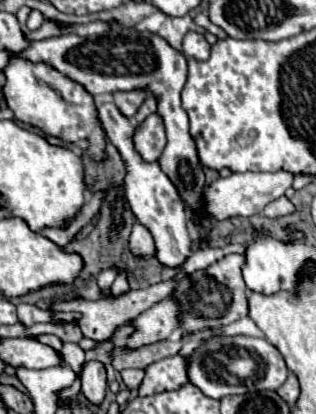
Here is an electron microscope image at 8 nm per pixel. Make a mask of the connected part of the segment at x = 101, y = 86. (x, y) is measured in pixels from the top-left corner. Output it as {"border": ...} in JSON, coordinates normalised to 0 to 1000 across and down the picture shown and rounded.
{"border":[[[411,68],[386,77],[335,77],[278,92],[209,82],[209,87],[120,97],[101,101],[101,111],[89,111],[70,126],[70,135],[95,140],[101,150],[158,150],[158,159],[171,159],[215,188],[253,198],[291,232],[373,217],[424,217],[437,208],[500,232],[500,275],[513,280],[532,324],[532,348],[513,377],[500,382],[500,396],[513,415],[557,449],[576,488],[589,493],[589,512],[608,517],[601,541],[620,556],[627,580],[646,585],[665,565],[671,531],[646,507],[646,459],[652,459],[646,406],[627,386],[620,348],[595,319],[595,275],[570,256],[570,217],[589,198],[589,140],[576,135],[576,126],[557,126],[500,82],[481,77],[449,82]]]}

